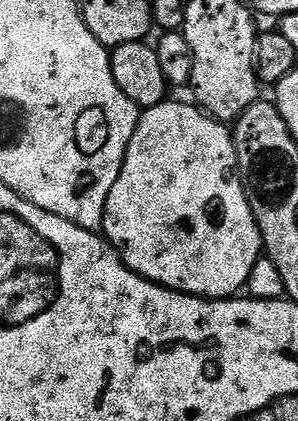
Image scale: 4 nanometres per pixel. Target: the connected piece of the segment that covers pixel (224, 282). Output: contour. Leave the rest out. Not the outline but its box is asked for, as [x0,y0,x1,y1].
[102,99,264,299]

